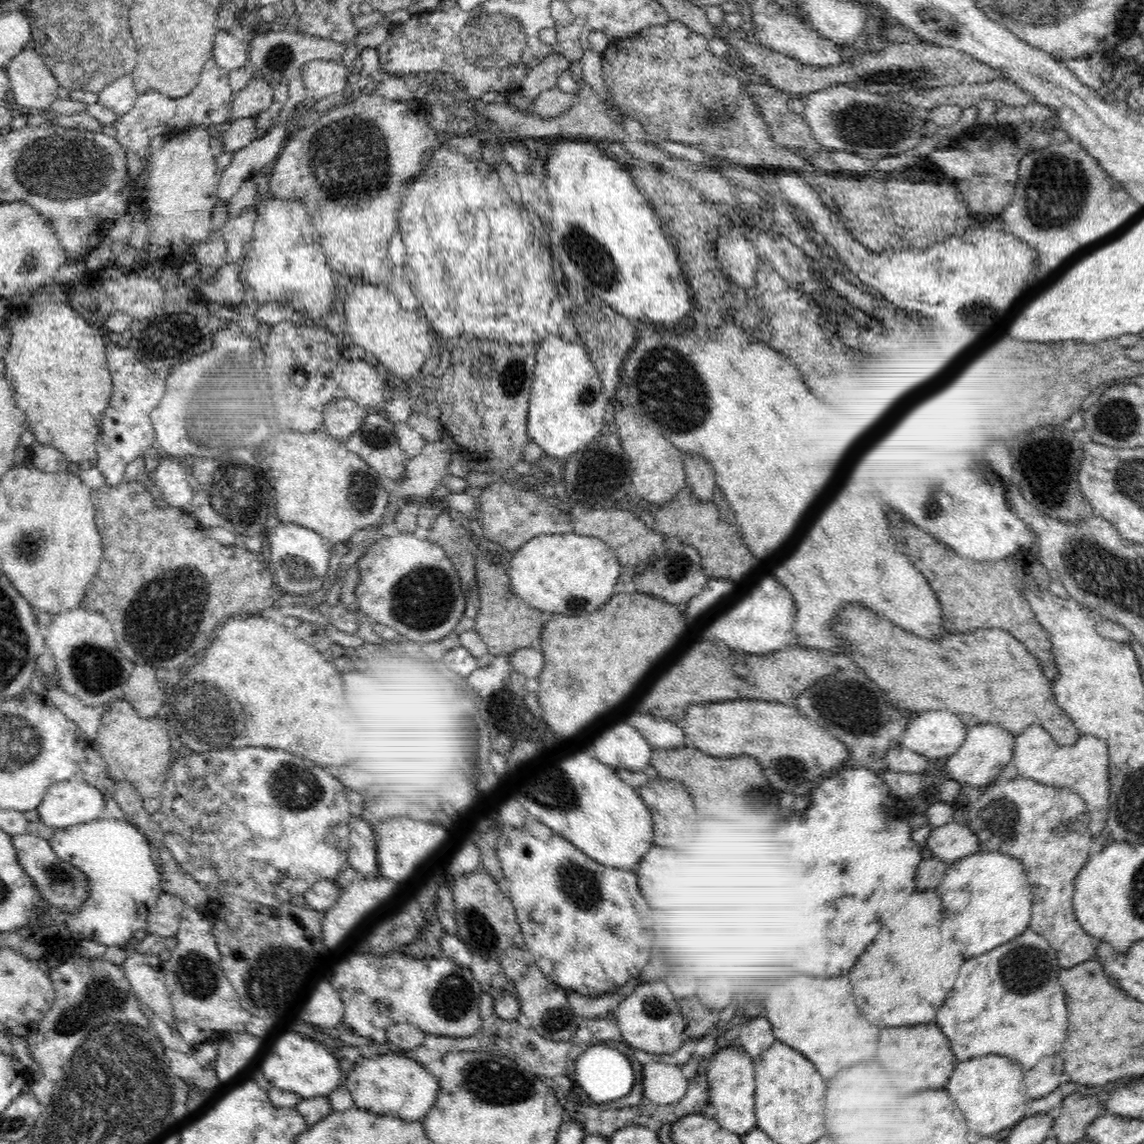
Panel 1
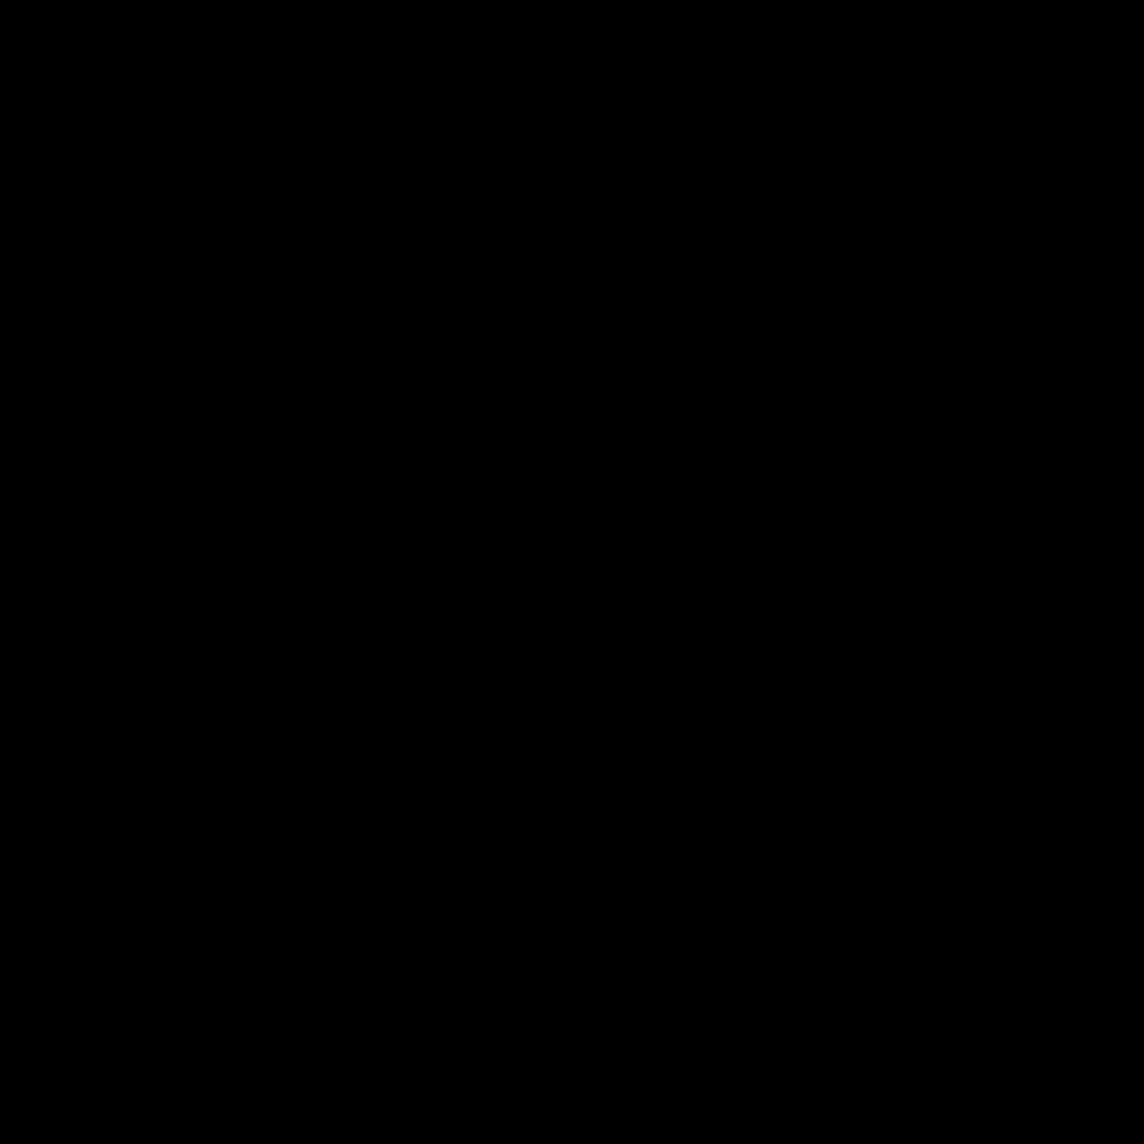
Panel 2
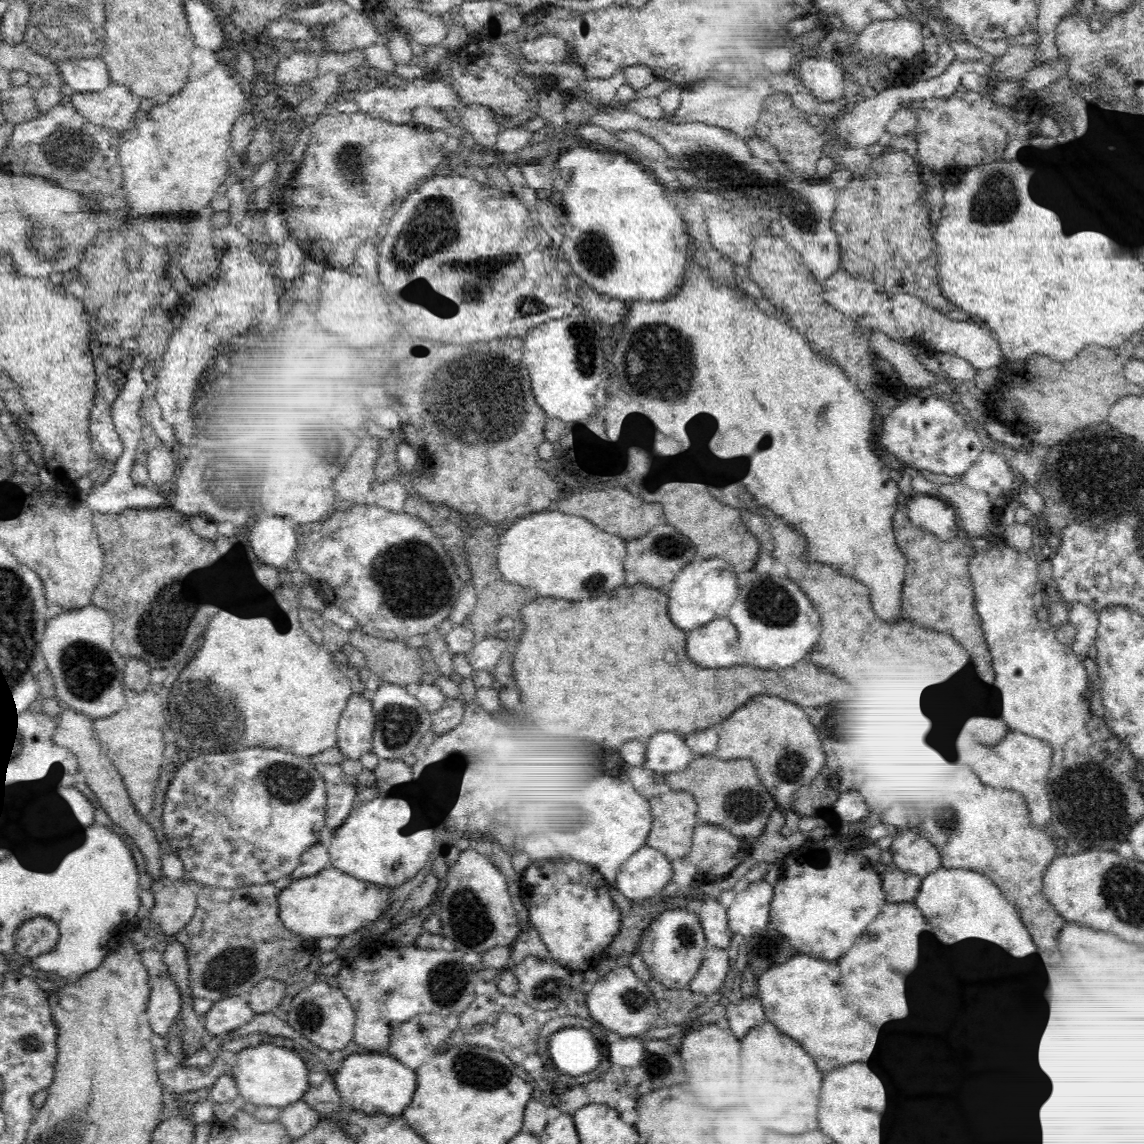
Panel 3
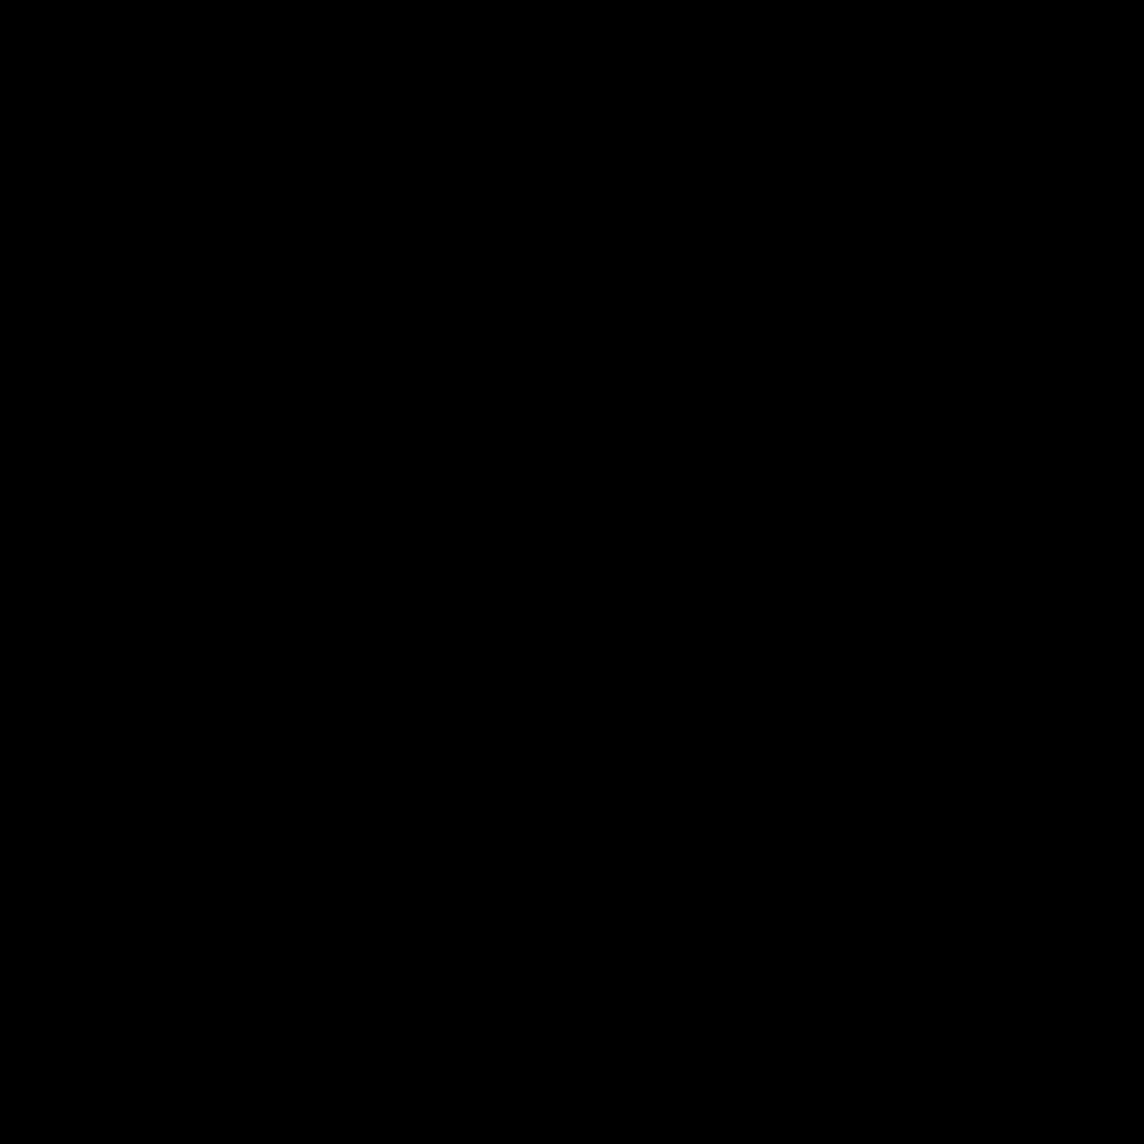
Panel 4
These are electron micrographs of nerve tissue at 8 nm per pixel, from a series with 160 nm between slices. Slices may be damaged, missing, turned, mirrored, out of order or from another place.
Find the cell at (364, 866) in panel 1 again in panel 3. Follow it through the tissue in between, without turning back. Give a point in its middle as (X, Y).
(341, 797)

